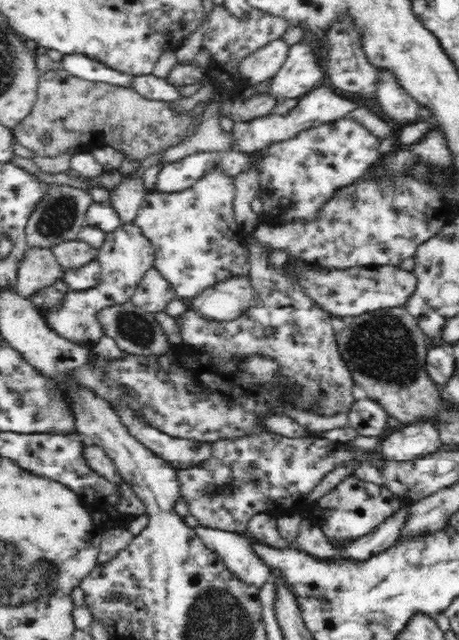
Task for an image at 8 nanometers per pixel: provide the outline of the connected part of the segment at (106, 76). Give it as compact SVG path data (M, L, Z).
M65 54L63 67L66 71L89 81L104 81L119 87L130 88L134 86L137 75L120 72L110 68L109 65L98 62L84 54Z

